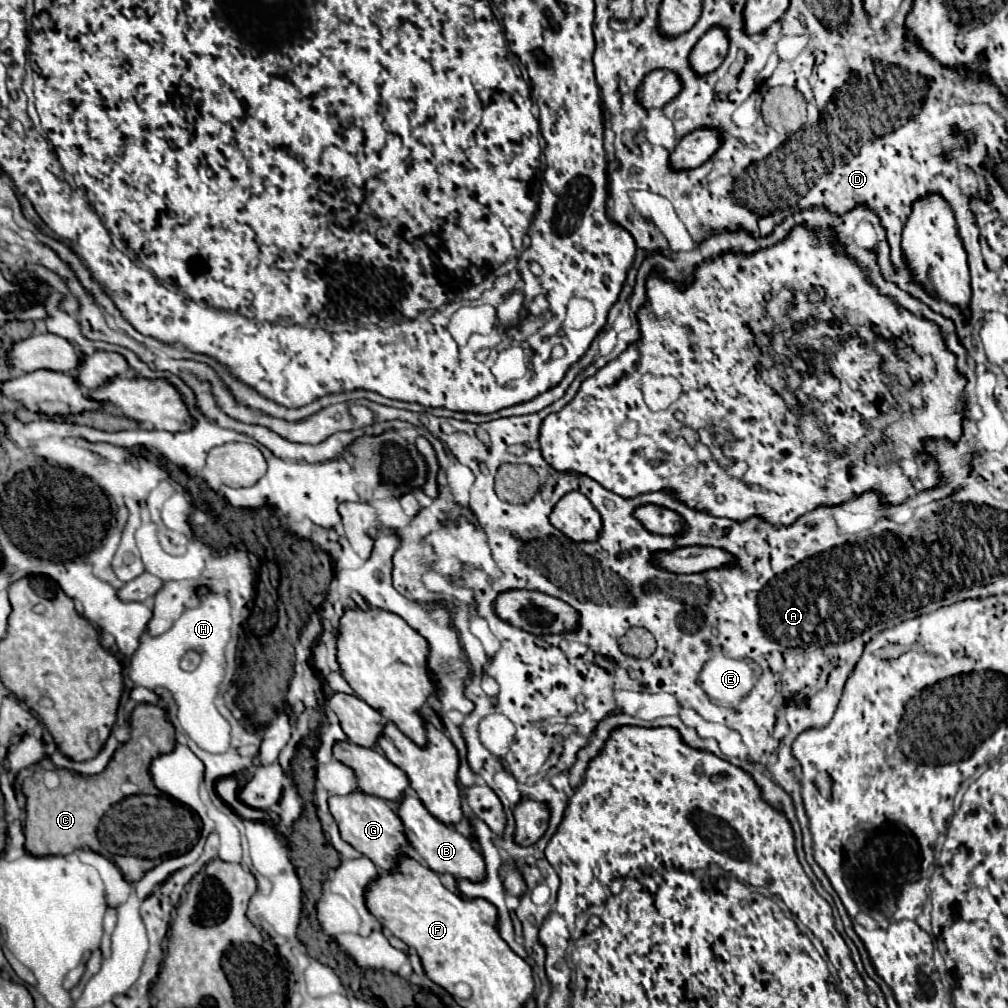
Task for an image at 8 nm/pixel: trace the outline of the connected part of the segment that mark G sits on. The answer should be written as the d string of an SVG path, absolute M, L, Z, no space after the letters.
M351 792L347 796L331 796L329 810L339 824L341 838L355 850L365 854L381 872L393 872L399 856L407 854L409 840L405 838L405 826L397 812L385 800L363 792Z

